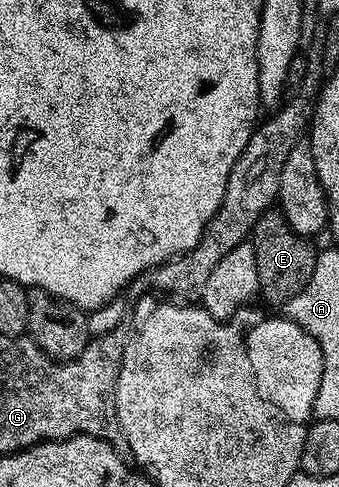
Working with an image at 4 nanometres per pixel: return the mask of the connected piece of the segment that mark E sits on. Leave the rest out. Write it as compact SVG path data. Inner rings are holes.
M278 208L266 210L259 217L254 230L249 235L249 241L257 256L257 276L259 277L261 298L264 298L271 306L286 307L287 303L293 300L293 296L297 296L297 292L301 292L301 288L305 288L305 284L309 284L309 276L313 276L315 267L316 247L311 247L312 243L308 239L301 237L300 234L289 228L282 210Z

